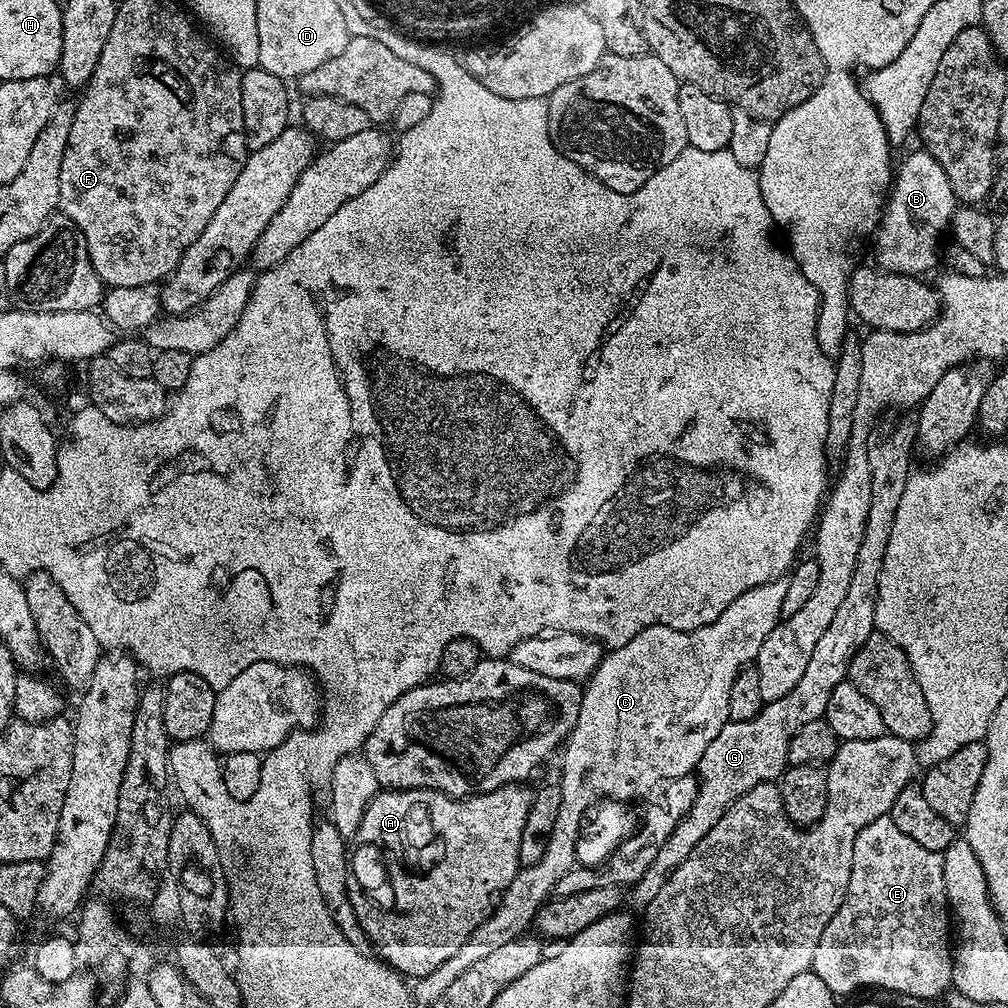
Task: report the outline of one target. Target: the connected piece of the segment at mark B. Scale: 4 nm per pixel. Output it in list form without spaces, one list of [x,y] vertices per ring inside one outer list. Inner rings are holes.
[[[917,150],[905,158],[894,172],[890,191],[884,201],[880,213],[880,223],[876,225],[876,260],[883,271],[896,272],[900,276],[919,277],[920,272],[928,272],[936,264],[936,251],[940,248],[940,235],[947,233],[950,228],[952,213],[956,211],[958,201],[954,190],[950,190],[950,178],[946,178],[946,170],[934,162],[929,152]]]

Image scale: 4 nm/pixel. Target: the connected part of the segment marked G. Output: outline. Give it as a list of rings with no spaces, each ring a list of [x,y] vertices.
[[[900,420],[892,428],[892,433],[881,444],[873,443],[868,449],[868,473],[872,475],[870,486],[870,506],[866,514],[866,526],[862,534],[862,546],[858,546],[858,558],[854,562],[854,574],[850,578],[850,590],[842,606],[838,606],[838,614],[834,614],[830,626],[826,626],[826,634],[818,638],[818,646],[814,646],[814,654],[810,654],[810,663],[802,673],[802,678],[794,685],[794,690],[786,694],[786,698],[778,698],[765,703],[759,714],[749,720],[734,720],[722,726],[722,730],[706,746],[698,765],[699,788],[697,798],[688,815],[678,822],[677,828],[665,840],[665,844],[657,850],[657,857],[650,863],[649,869],[641,875],[639,881],[631,885],[632,900],[640,906],[646,906],[666,886],[668,877],[674,869],[714,830],[714,822],[718,822],[721,812],[735,802],[739,796],[754,790],[754,786],[779,781],[785,768],[789,767],[788,751],[790,742],[806,722],[814,722],[823,717],[826,706],[830,702],[830,694],[834,694],[834,686],[838,686],[847,677],[848,667],[854,654],[874,634],[876,628],[876,591],[880,581],[880,573],[884,570],[886,558],[886,542],[890,542],[890,530],[894,526],[894,518],[898,514],[898,502],[902,502],[902,490],[906,490],[906,482],[910,475],[912,464],[912,444],[917,443],[916,420]]]

